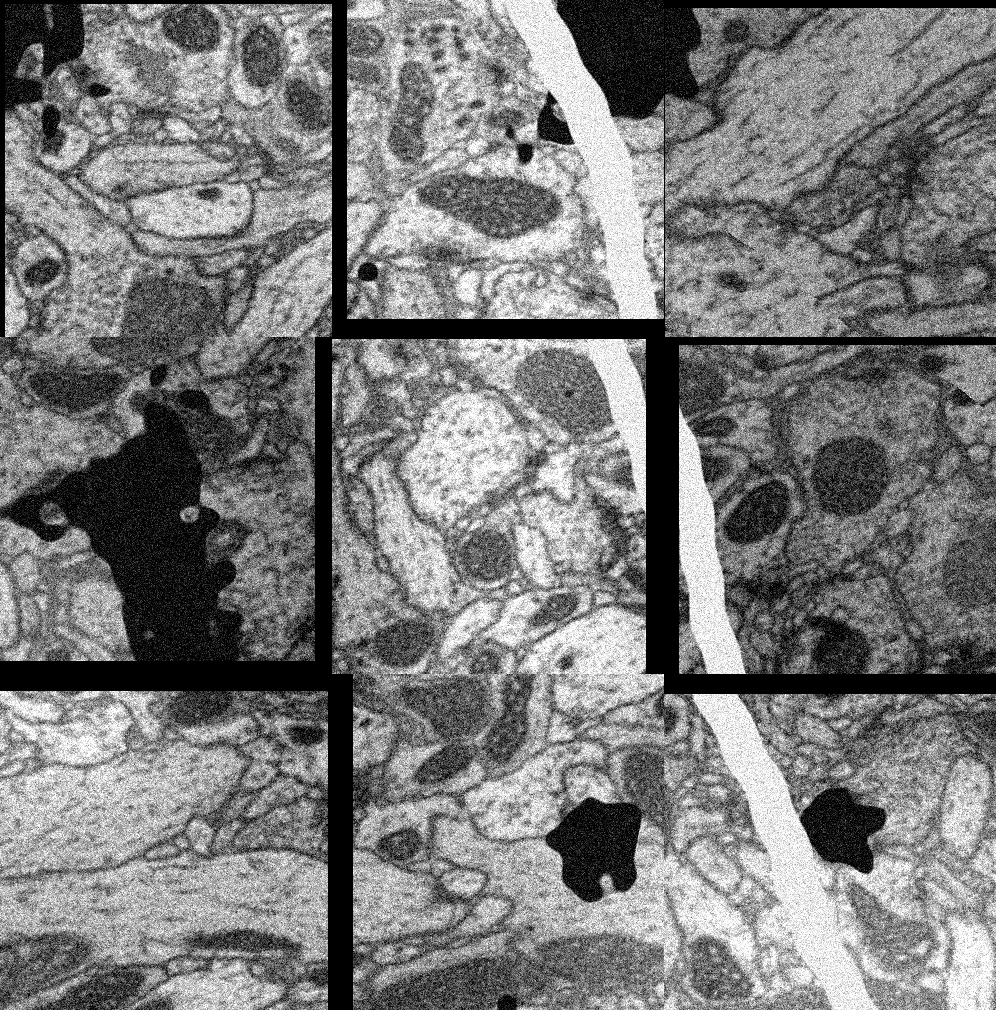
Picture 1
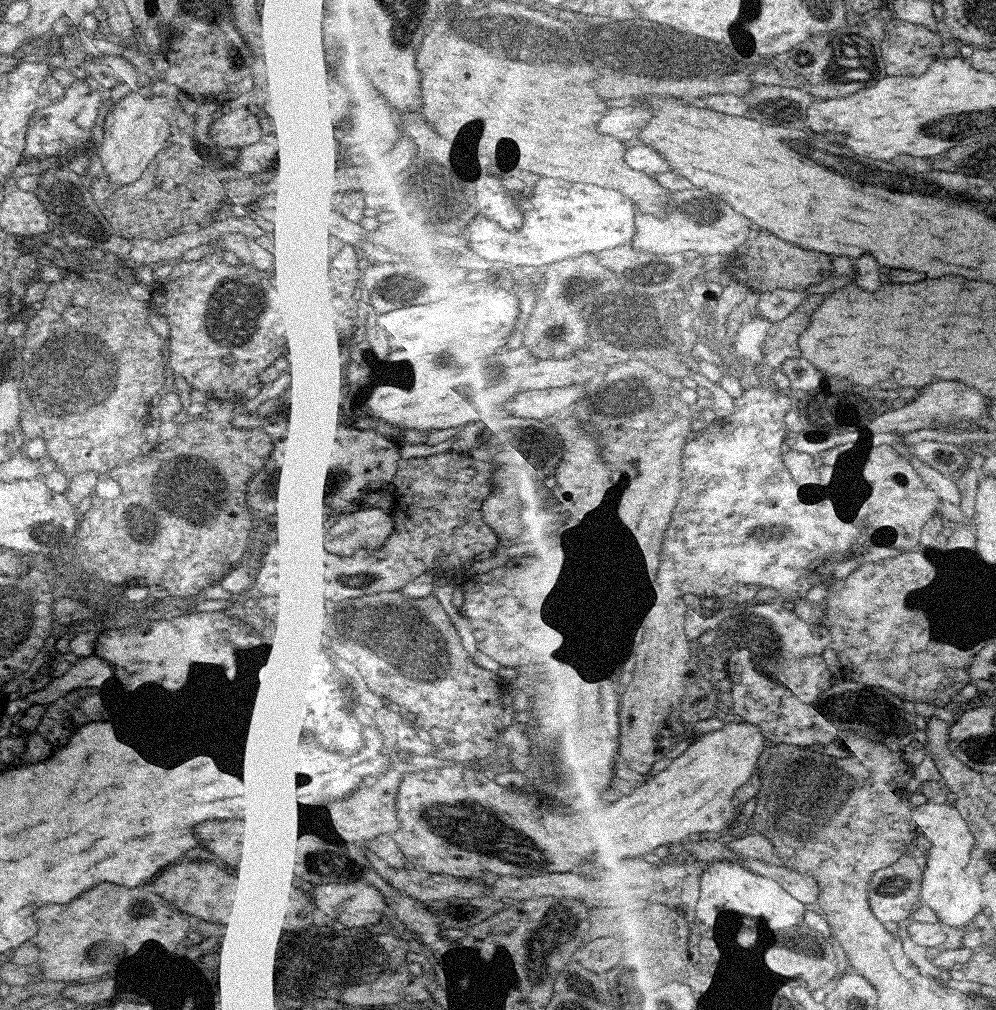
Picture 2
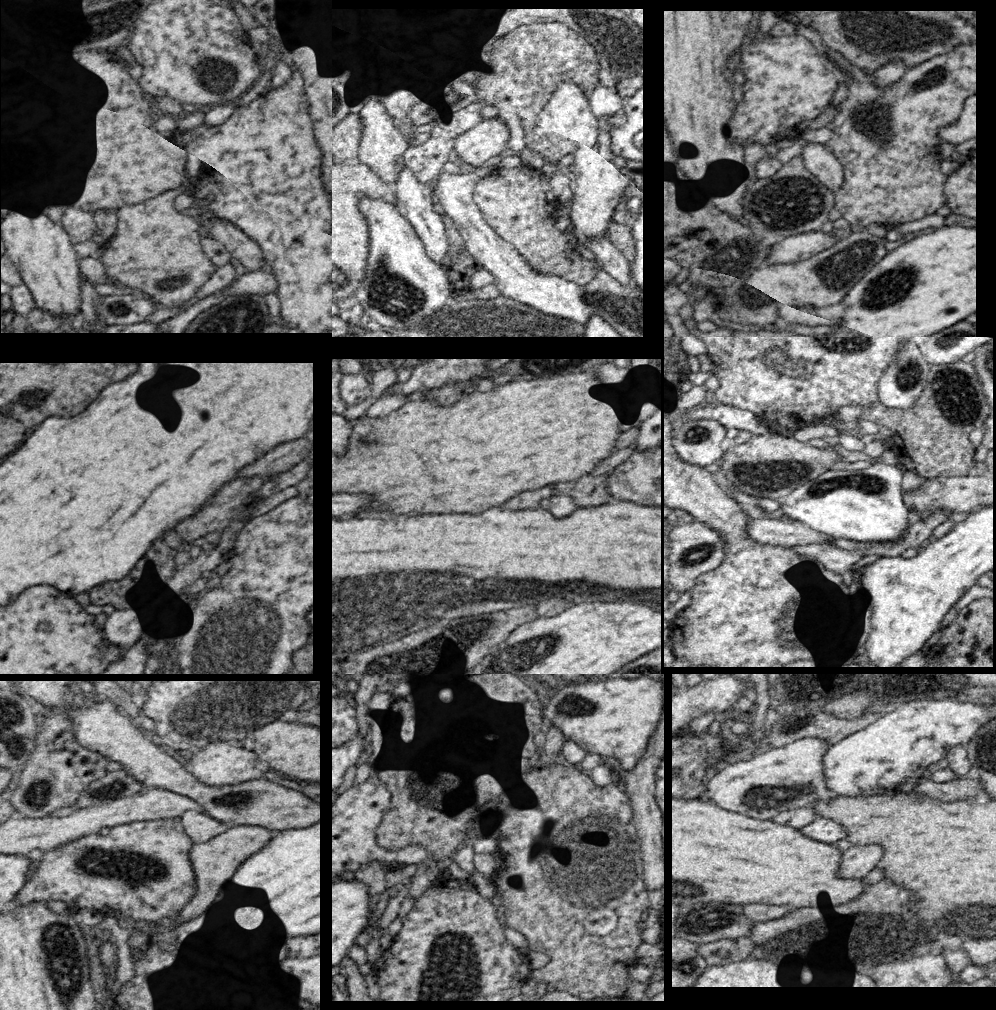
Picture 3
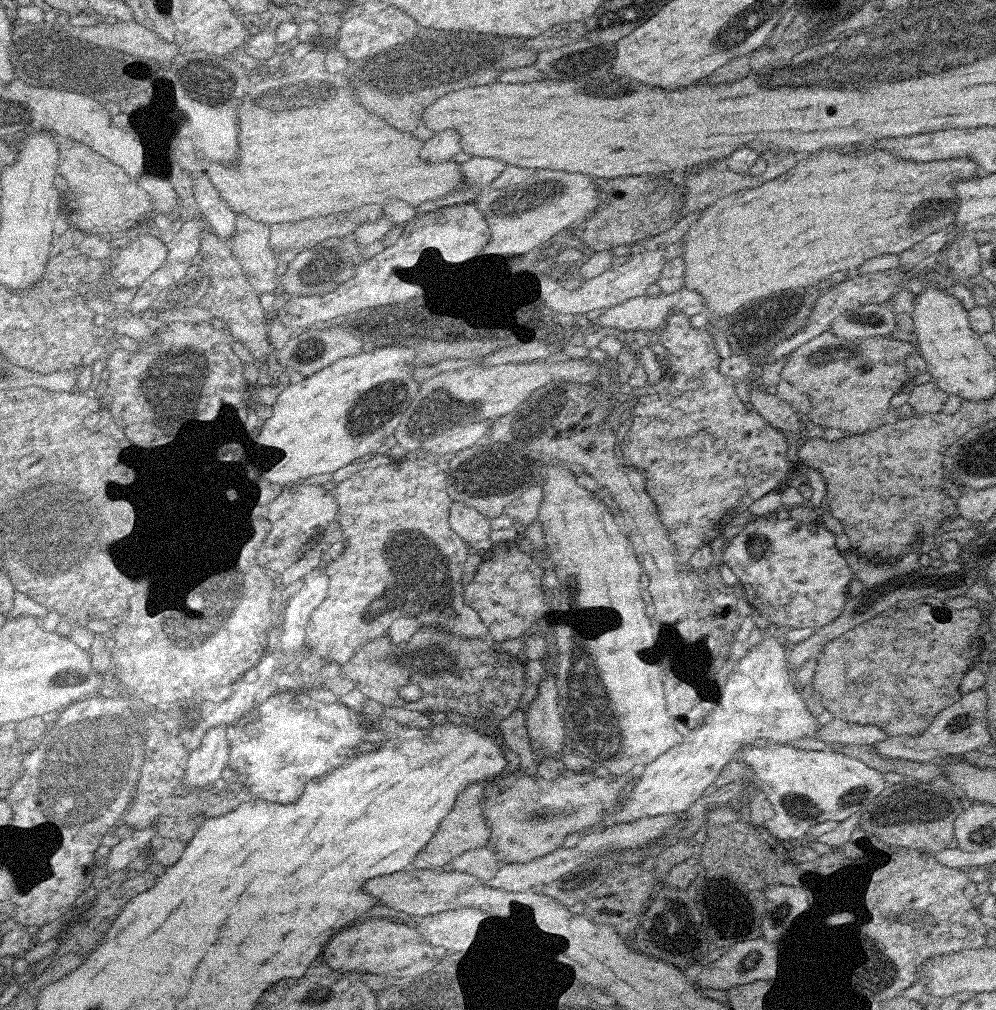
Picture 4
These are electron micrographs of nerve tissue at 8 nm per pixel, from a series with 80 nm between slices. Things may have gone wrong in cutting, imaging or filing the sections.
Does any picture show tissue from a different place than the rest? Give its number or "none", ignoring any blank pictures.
none

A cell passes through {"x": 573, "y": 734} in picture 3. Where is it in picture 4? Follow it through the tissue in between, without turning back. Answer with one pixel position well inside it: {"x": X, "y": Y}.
{"x": 27, "y": 672}

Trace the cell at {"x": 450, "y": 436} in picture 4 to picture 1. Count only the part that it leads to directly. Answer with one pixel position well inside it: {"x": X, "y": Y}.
{"x": 464, "y": 627}

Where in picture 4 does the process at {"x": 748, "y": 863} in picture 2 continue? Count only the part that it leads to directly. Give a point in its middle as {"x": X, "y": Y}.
{"x": 959, "y": 729}

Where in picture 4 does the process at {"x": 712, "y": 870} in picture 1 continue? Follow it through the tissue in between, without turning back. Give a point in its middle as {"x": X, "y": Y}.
{"x": 250, "y": 244}

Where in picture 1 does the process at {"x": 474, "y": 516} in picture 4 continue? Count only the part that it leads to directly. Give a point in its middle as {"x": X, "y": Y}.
{"x": 534, "y": 561}

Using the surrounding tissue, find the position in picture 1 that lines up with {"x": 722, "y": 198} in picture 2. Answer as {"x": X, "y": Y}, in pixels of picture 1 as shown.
{"x": 395, "y": 859}

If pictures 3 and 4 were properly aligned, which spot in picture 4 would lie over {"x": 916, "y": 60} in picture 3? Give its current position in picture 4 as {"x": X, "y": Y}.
{"x": 385, "y": 630}

